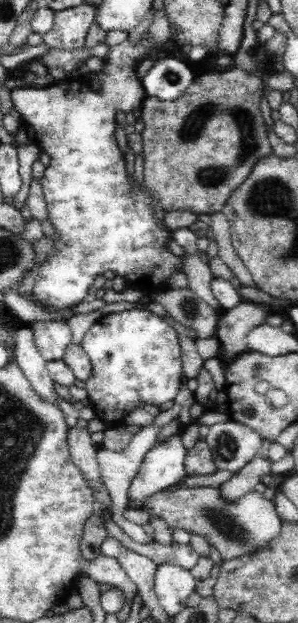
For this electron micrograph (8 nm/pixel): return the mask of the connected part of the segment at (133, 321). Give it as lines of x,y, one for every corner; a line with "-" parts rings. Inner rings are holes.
137,308
102,315
86,331
81,345
92,363
92,375
85,382
85,390
97,418
105,426
118,428
131,411
144,405
159,408
175,399
182,375
177,335
164,318

